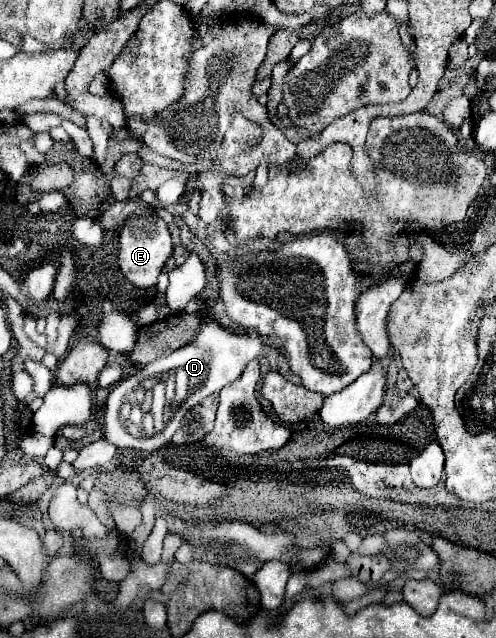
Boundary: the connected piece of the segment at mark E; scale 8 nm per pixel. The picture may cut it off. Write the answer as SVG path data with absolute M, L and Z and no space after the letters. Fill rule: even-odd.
M137 208L119 232L119 268L123 276L137 288L151 288L173 252L173 242L165 220L153 208Z

